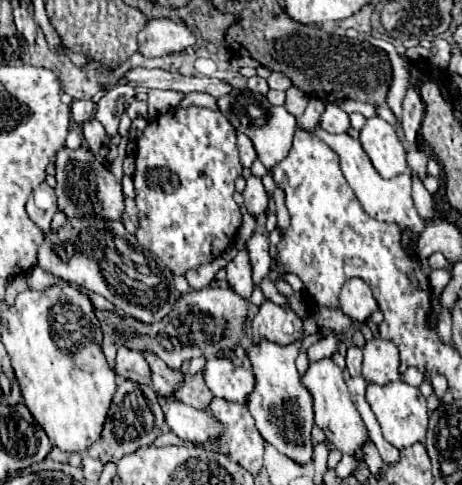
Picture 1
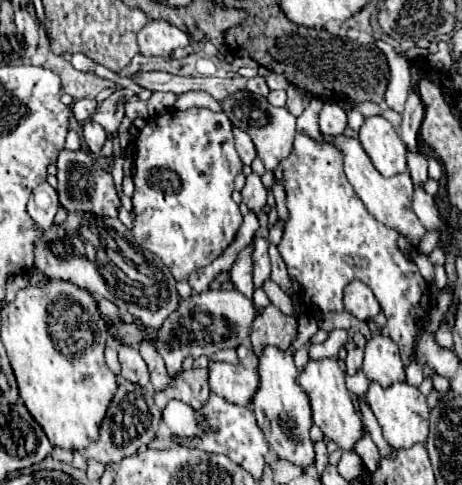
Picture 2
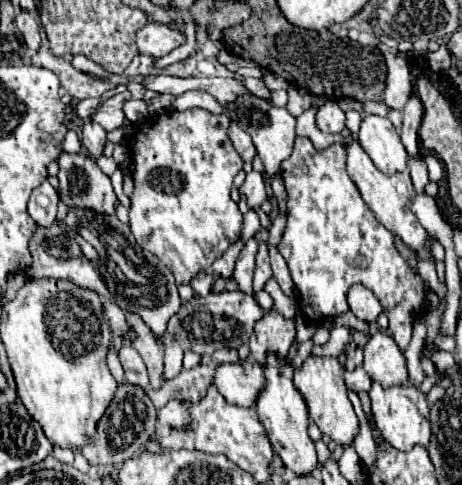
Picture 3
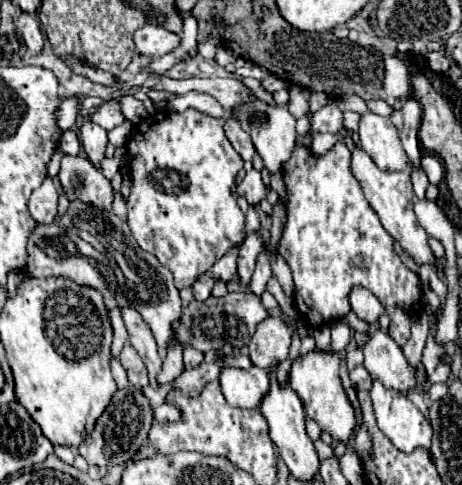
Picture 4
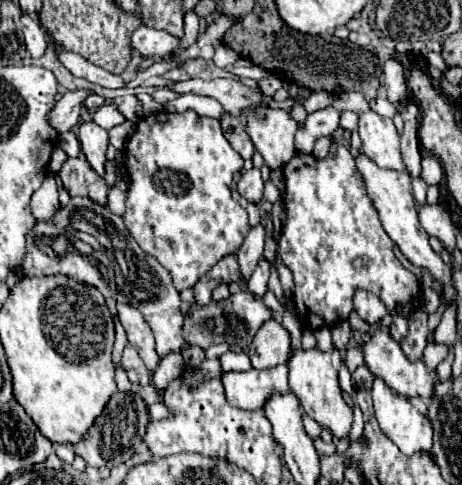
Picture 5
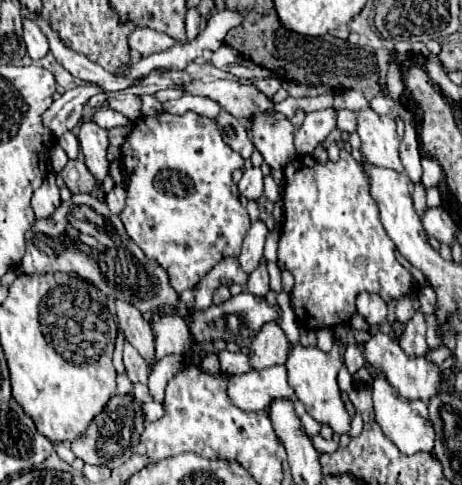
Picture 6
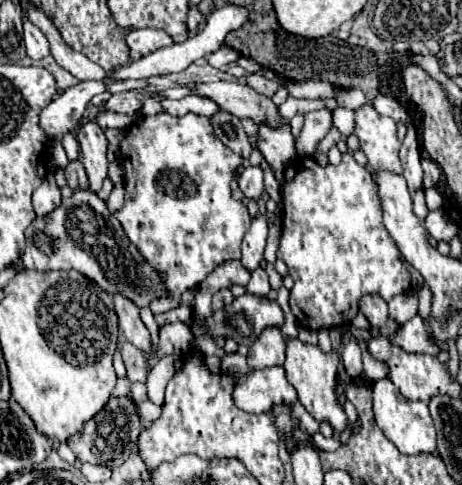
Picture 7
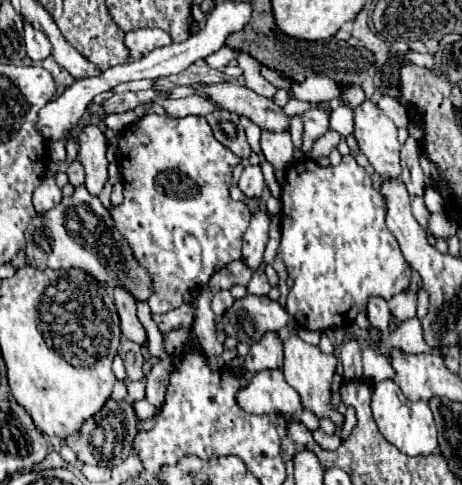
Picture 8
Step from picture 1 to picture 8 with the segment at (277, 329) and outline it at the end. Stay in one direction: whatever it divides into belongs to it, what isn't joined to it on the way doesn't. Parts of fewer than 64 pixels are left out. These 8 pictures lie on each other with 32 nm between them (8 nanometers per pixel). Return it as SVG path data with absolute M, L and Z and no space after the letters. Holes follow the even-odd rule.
M268 332L268 336L262 336L258 344L250 346L250 352L246 356L246 368L250 374L270 368L282 368L284 360L284 348L278 332Z

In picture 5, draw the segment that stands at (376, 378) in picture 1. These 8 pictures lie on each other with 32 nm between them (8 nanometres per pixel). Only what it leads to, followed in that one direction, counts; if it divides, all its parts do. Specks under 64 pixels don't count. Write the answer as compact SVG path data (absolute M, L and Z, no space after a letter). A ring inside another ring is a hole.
M376 330L374 336L370 338L370 342L366 342L362 346L364 350L364 366L376 376L376 378L382 378L384 384L388 384L388 388L404 394L404 396L422 396L424 400L428 400L432 396L432 388L434 388L434 372L428 370L428 366L422 362L422 360L416 360L416 362L410 362L400 344L396 340L390 338L390 334L382 332L382 330Z

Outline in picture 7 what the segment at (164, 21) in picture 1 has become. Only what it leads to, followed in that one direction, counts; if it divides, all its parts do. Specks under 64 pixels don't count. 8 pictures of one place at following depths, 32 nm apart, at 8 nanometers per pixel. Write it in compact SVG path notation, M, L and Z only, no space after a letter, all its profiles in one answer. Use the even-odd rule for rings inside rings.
M142 28L142 30L132 30L126 38L128 48L146 56L158 48L166 48L168 44L174 44L174 40L164 32L156 28Z

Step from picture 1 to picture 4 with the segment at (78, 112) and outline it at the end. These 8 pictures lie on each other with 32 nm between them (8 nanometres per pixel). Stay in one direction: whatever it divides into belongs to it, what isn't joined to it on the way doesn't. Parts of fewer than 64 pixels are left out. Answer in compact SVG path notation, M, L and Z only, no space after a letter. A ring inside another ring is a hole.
M84 98L84 100L80 102L80 116L90 116L90 114L94 114L96 108L98 108L102 102L104 102L104 100L100 100L100 98Z

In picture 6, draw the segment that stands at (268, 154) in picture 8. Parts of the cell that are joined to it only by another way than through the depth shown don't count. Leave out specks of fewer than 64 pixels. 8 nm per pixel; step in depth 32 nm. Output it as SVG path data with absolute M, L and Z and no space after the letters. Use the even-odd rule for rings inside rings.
M258 112L250 122L252 142L272 170L284 168L298 156L294 148L294 124L282 112Z

